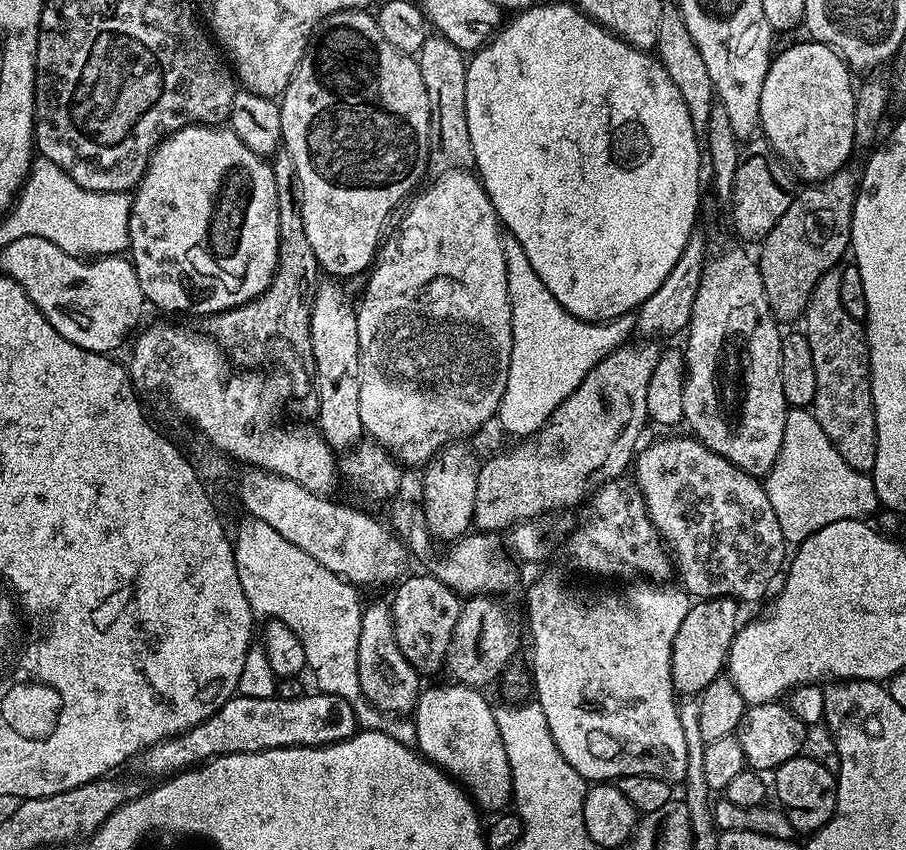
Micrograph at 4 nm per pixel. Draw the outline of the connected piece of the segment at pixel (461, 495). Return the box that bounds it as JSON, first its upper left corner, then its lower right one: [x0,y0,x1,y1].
[424,443,481,542]

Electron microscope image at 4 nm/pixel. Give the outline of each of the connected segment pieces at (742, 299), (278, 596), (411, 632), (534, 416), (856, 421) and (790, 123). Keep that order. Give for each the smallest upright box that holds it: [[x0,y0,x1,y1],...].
[[683,248,790,478],[232,518,415,746],[390,575,462,678],[498,231,636,438],[802,270,882,473],[759,42,856,182]]

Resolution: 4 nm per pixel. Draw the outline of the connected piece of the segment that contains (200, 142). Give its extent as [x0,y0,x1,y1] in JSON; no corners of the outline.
[128,124,278,318]

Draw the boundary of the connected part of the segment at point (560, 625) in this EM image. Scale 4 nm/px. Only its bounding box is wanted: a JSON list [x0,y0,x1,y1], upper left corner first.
[528,572,687,782]

